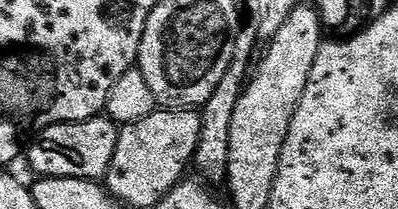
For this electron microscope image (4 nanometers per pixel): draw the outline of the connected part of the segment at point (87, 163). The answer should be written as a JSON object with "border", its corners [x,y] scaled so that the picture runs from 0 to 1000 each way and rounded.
{"border":[[[236,565],[186,593],[141,593],[113,612],[95,632],[70,694],[73,785],[103,852],[156,842],[251,866],[274,823],[279,756],[289,756],[296,627],[296,598],[271,565]]]}

